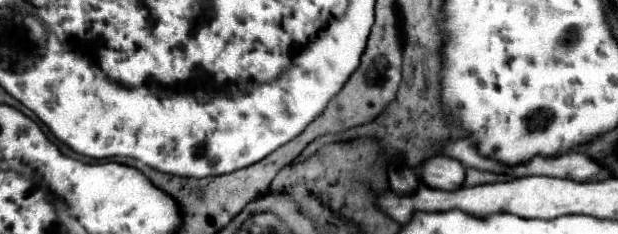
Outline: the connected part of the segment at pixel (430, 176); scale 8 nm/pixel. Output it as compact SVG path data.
M433 155L421 165L421 181L429 187L455 191L465 181L465 167L445 155Z

